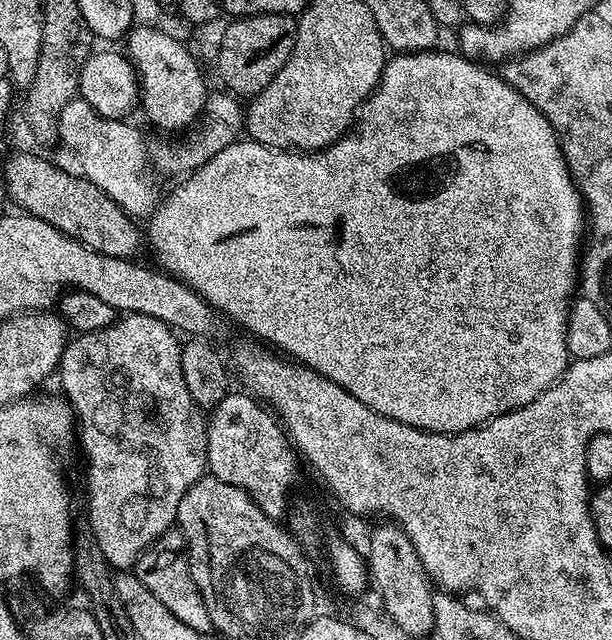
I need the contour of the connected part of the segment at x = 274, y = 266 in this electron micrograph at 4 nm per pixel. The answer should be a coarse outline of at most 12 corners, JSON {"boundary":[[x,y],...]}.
{"boundary":[[394,53],[148,215],[218,315],[430,434],[571,359],[543,112]]}

